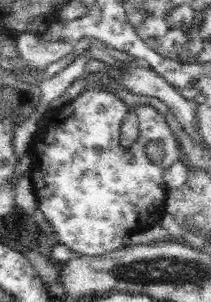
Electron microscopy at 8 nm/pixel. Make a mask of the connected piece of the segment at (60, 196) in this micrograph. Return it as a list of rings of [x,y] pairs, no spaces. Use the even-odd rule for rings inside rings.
[[[86,91],[82,93],[76,99],[72,100],[70,104],[61,106],[57,111],[49,109],[44,114],[44,118],[38,122],[38,133],[34,141],[33,149],[30,152],[32,158],[31,170],[29,176],[33,185],[33,191],[36,194],[38,205],[44,214],[44,223],[46,227],[40,227],[37,225],[34,229],[34,237],[30,239],[30,243],[33,248],[48,259],[51,259],[53,246],[55,244],[66,245],[73,253],[80,253],[80,255],[94,255],[104,253],[104,251],[114,251],[122,246],[123,233],[129,232],[130,230],[136,229],[147,229],[150,225],[158,222],[160,215],[164,213],[163,205],[167,186],[163,180],[163,175],[169,169],[169,167],[178,159],[182,154],[178,138],[174,135],[170,125],[166,122],[166,118],[156,107],[152,105],[136,105],[136,114],[138,120],[138,137],[130,147],[125,148],[120,145],[120,135],[122,133],[122,123],[124,123],[124,117],[127,115],[128,107],[124,101],[116,98],[111,92],[106,91]],[[155,145],[159,149],[160,157],[158,161],[152,160],[148,147]]]

